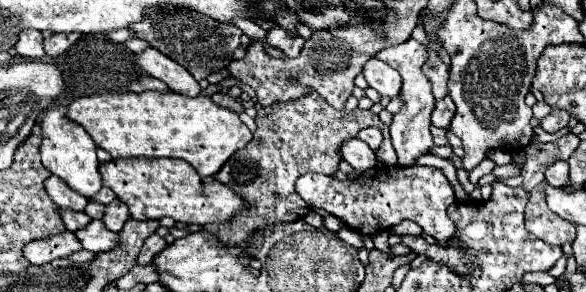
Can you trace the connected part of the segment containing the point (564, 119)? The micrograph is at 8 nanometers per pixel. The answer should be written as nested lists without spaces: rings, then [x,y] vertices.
[[[552,110],[552,112],[542,120],[540,126],[542,126],[546,132],[558,132],[558,130],[566,128],[568,122],[570,122],[568,112],[564,112],[564,110]]]

